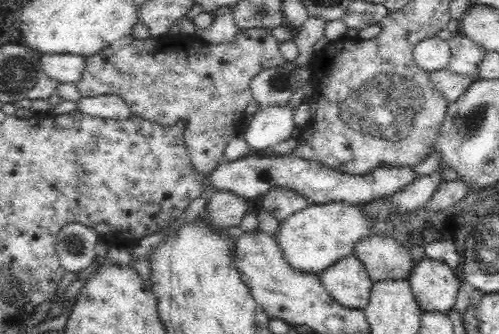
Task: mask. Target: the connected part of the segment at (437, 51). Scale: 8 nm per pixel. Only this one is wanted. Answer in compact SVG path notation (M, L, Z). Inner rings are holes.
M436 35L417 43L412 50L412 55L418 67L430 73L447 67L451 51L448 42L439 39Z

